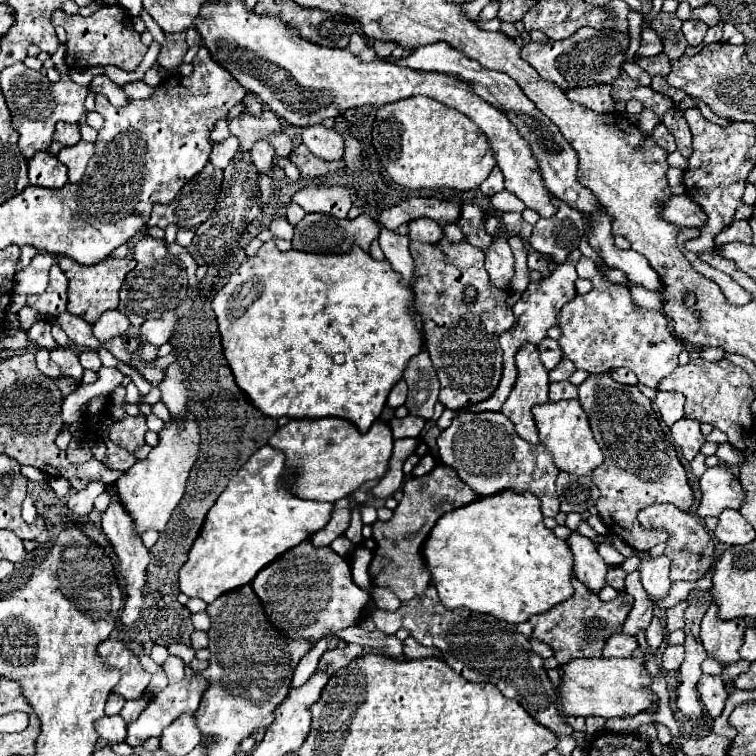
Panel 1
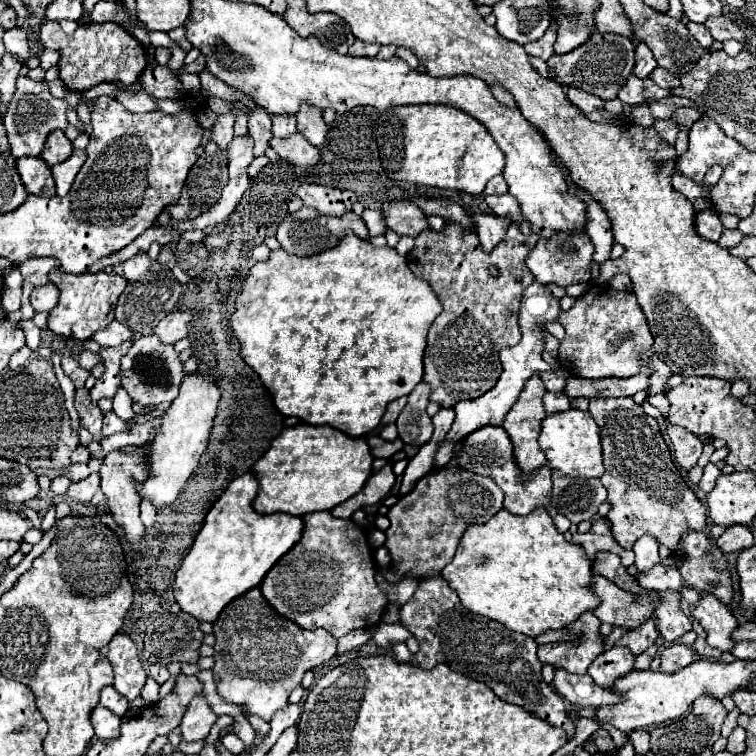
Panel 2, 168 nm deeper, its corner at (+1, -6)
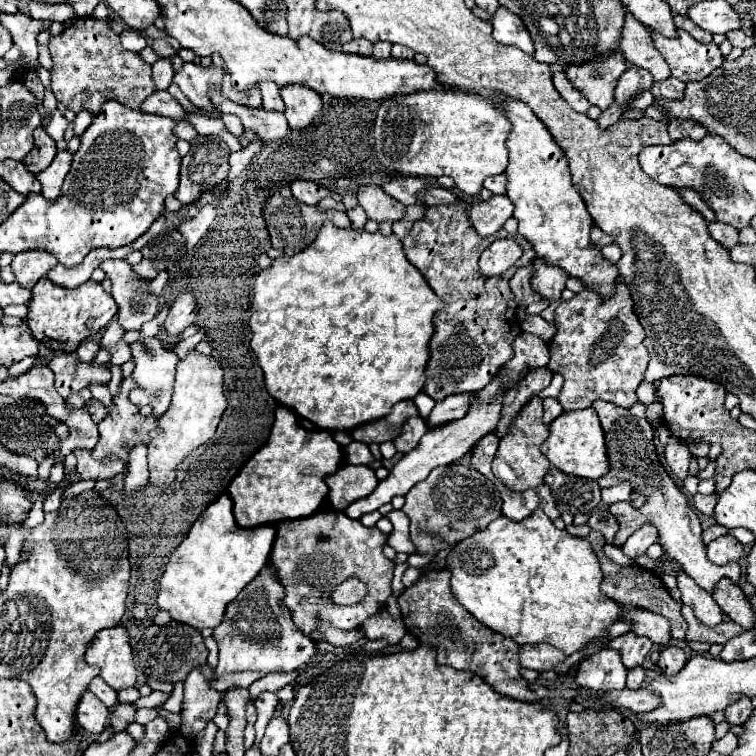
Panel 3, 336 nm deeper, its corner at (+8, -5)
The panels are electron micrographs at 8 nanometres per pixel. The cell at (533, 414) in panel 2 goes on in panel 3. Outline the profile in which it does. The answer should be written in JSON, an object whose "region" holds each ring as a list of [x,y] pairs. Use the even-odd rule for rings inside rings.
{"region":[[[533,397],[531,403],[525,407],[525,411],[515,419],[509,433],[499,441],[499,447],[493,459],[493,475],[513,491],[525,491],[525,489],[543,485],[543,477],[549,471],[549,459],[541,453],[541,445],[547,437],[549,437],[549,427],[545,427],[543,423],[541,399]]]}

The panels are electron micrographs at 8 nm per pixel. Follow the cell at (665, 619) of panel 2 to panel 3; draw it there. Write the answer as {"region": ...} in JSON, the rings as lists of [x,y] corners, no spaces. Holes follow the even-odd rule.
{"region":[[[591,531],[587,539],[589,539],[589,543],[593,545],[593,549],[595,549],[595,553],[597,553],[599,561],[601,561],[603,575],[605,575],[601,589],[603,589],[611,599],[615,599],[617,603],[621,603],[623,607],[629,607],[629,609],[645,609],[645,611],[653,611],[653,613],[659,613],[659,615],[667,617],[669,623],[671,623],[671,635],[673,635],[673,639],[685,639],[687,621],[685,621],[683,615],[681,615],[681,603],[675,601],[675,599],[669,595],[669,591],[665,589],[665,585],[661,583],[661,579],[659,579],[653,571],[643,569],[643,567],[639,567],[639,565],[627,565],[627,567],[623,567],[623,565],[617,565],[615,561],[611,561],[611,559],[603,553],[605,537],[603,537],[599,531]]]}

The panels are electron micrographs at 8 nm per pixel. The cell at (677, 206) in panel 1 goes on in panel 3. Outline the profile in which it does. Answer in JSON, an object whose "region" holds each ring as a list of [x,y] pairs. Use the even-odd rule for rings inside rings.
{"region":[[[713,221],[713,223],[709,223],[709,233],[711,233],[711,237],[715,241],[719,241],[727,249],[733,249],[735,245],[739,245],[739,231],[735,227],[731,227],[731,225]]]}

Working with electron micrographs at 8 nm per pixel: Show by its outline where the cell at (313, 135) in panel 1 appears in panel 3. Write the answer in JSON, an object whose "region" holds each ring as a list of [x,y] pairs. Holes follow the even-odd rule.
{"region":[[[285,85],[279,91],[291,129],[305,129],[321,111],[321,95],[305,85]]]}

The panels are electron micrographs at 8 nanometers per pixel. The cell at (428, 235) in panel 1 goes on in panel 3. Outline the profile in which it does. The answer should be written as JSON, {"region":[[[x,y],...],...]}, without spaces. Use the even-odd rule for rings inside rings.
{"region":[[[363,185],[357,189],[357,201],[365,209],[369,219],[375,221],[397,221],[403,217],[405,205],[387,195],[381,187],[375,185]]]}

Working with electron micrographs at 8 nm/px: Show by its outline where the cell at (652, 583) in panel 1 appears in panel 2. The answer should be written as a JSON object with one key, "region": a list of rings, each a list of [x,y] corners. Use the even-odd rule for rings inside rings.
{"region":[[[642,536],[632,550],[636,554],[636,568],[638,568],[638,572],[648,572],[652,566],[660,564],[658,542],[656,542],[654,536]]]}

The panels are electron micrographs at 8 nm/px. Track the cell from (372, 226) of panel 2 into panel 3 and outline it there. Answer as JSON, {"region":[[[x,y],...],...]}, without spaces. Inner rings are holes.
{"region":[[[359,205],[355,209],[351,209],[351,211],[347,211],[347,217],[351,219],[353,229],[363,229],[363,225],[367,221],[367,215],[365,215],[365,211]]]}

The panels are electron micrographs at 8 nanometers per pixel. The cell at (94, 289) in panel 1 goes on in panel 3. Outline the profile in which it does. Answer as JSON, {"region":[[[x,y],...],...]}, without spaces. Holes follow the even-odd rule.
{"region":[[[39,279],[31,293],[33,297],[27,305],[29,331],[37,341],[47,341],[43,345],[59,351],[77,351],[83,339],[89,339],[105,329],[117,313],[117,303],[113,301],[113,297],[103,291],[101,283],[93,281],[87,281],[75,289],[65,289],[49,283],[49,279]]]}

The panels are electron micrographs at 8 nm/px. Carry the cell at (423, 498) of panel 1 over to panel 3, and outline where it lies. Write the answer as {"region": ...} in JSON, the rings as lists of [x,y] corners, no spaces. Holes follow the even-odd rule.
{"region":[[[461,463],[433,469],[425,481],[411,487],[405,499],[401,511],[411,519],[411,541],[419,549],[419,555],[441,551],[459,539],[463,541],[501,515],[501,495],[495,485],[473,467]]]}

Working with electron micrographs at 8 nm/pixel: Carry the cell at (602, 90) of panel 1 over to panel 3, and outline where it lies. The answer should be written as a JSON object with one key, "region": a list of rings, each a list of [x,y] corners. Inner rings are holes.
{"region":[[[555,71],[553,73],[553,83],[559,91],[559,95],[577,111],[577,113],[585,113],[589,109],[589,101],[569,83],[569,79],[565,77],[563,71]]]}

